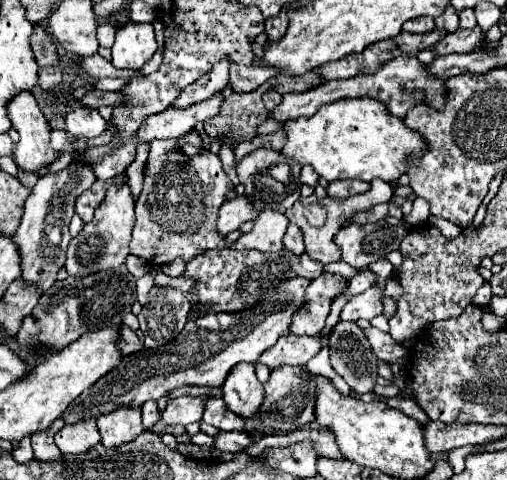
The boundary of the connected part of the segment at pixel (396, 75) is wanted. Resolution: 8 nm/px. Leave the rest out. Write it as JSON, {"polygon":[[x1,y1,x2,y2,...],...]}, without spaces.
{"polygon":[[396,57,388,63,384,63,376,73,360,73,356,77,350,79,334,79,334,81,326,81,314,89,308,89,304,93,292,93,292,95,284,95,282,103,270,113,270,117,278,119,280,123,284,123,286,119,298,119,298,117,312,117,322,105,326,103,334,103,338,99,346,99,346,97,368,97,368,99,376,99,380,103,384,103,386,111,394,117,404,119,406,113,424,103,428,107,432,107,434,111,444,109,446,105,446,97,448,97,448,89,446,89,446,79,436,77,428,71,428,67,424,63,420,63,416,57]]}

